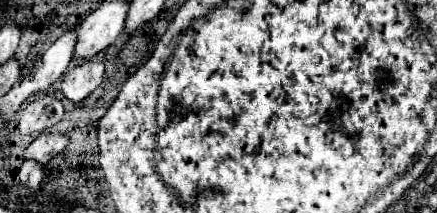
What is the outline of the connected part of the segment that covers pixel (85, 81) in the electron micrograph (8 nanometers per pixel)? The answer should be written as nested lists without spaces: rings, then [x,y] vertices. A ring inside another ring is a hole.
[[[85,61],[83,65],[77,65],[65,73],[61,83],[61,93],[65,95],[67,101],[79,103],[91,91],[95,91],[95,87],[103,81],[103,73],[105,73],[103,63]]]

